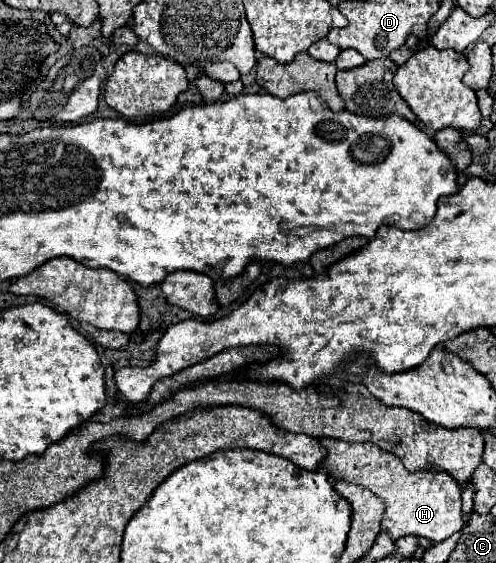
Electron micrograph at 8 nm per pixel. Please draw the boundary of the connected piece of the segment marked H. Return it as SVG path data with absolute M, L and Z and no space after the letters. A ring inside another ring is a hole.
M330 437L320 439L320 443L328 449L328 455L326 455L322 467L326 467L334 479L344 479L344 481L362 485L386 501L386 513L382 519L382 529L388 531L388 535L394 541L400 537L406 537L406 535L416 535L416 537L426 537L434 543L440 543L464 527L462 511L460 511L462 487L450 473L434 471L434 469L410 473L396 455L392 455L390 451L380 451L380 447L376 447L372 443L346 443L340 439L330 439Z

